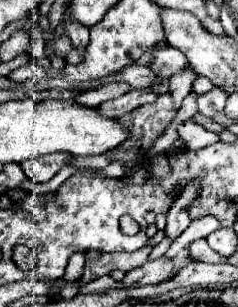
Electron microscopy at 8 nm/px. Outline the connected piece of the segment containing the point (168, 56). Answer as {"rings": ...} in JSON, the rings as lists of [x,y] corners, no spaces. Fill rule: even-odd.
{"rings":[[[164,45],[164,47],[156,47],[152,61],[150,61],[150,69],[158,75],[158,77],[172,77],[174,73],[182,71],[188,65],[188,59],[182,55],[182,51]]]}

